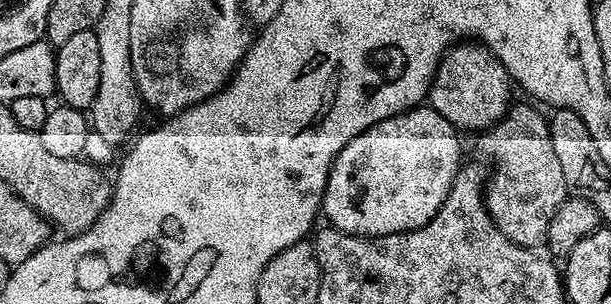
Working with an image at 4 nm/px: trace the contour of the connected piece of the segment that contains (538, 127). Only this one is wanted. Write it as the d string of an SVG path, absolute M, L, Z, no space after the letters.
M515 101L495 126L479 133L477 138L479 148L492 161L498 162L494 170L492 166L484 187L484 209L508 240L538 248L545 243L548 224L552 224L552 216L556 216L556 208L560 208L568 191L556 148L552 148L547 115L542 115L537 105L526 102Z

